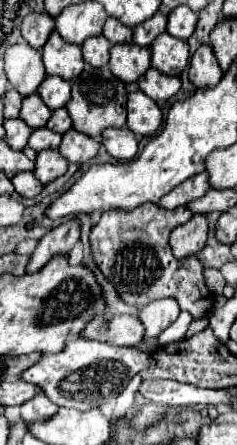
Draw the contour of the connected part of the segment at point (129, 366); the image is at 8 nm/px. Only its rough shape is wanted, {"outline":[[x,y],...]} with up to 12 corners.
{"outline":[[82,336],[22,372],[62,408],[116,398],[148,354]]}

